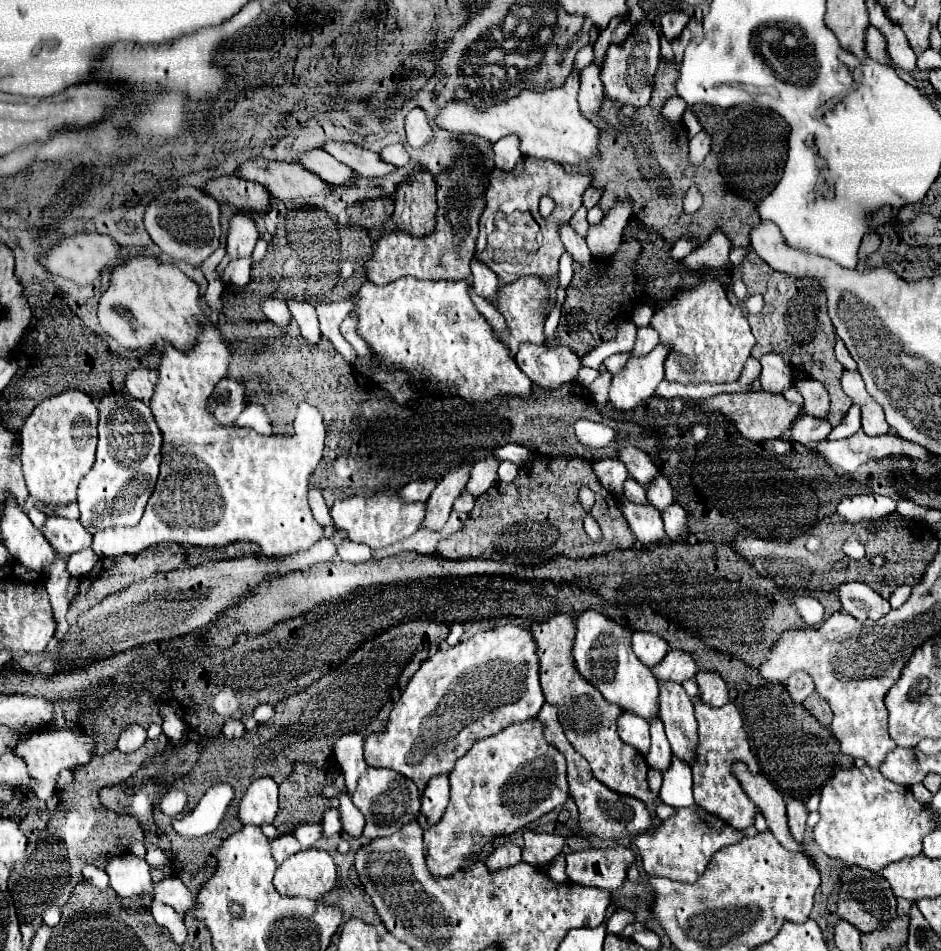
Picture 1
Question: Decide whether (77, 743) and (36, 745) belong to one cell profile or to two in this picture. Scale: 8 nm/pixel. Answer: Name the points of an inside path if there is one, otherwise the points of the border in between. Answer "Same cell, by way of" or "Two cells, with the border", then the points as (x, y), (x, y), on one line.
Same cell, by way of (57, 744)

